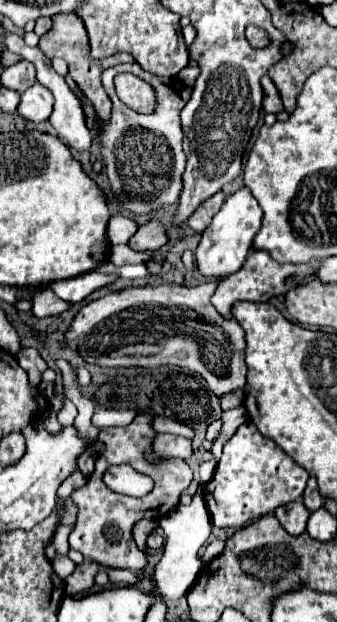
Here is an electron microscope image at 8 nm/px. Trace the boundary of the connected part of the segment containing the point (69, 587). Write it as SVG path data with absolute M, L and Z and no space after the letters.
M92 560L80 562L74 572L65 580L65 594L72 596L92 588L95 584L95 576L99 570L100 566L96 562L92 562Z

